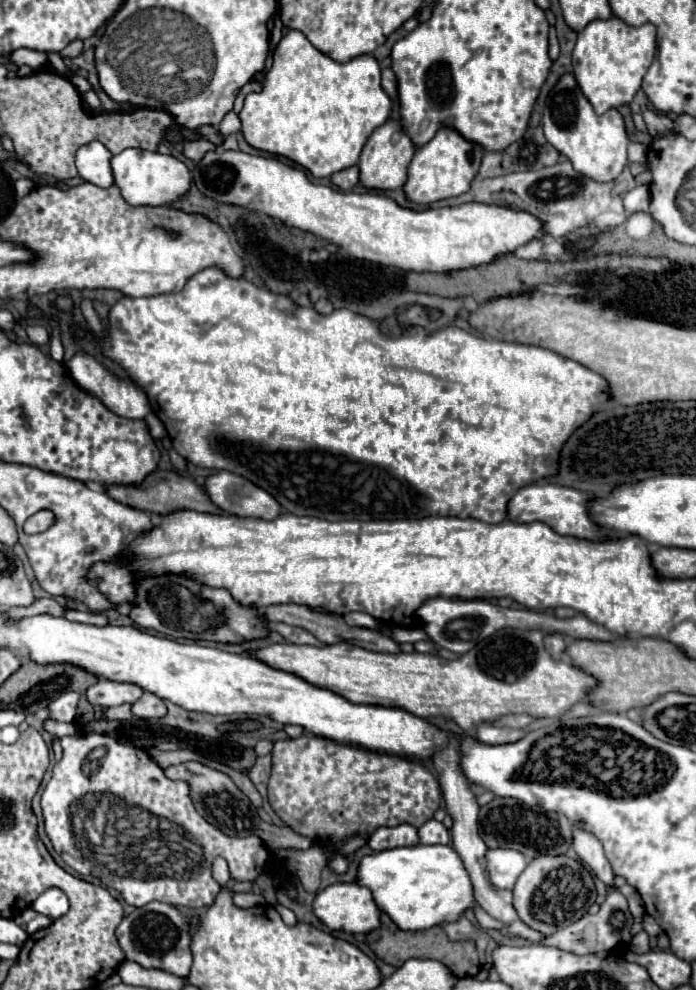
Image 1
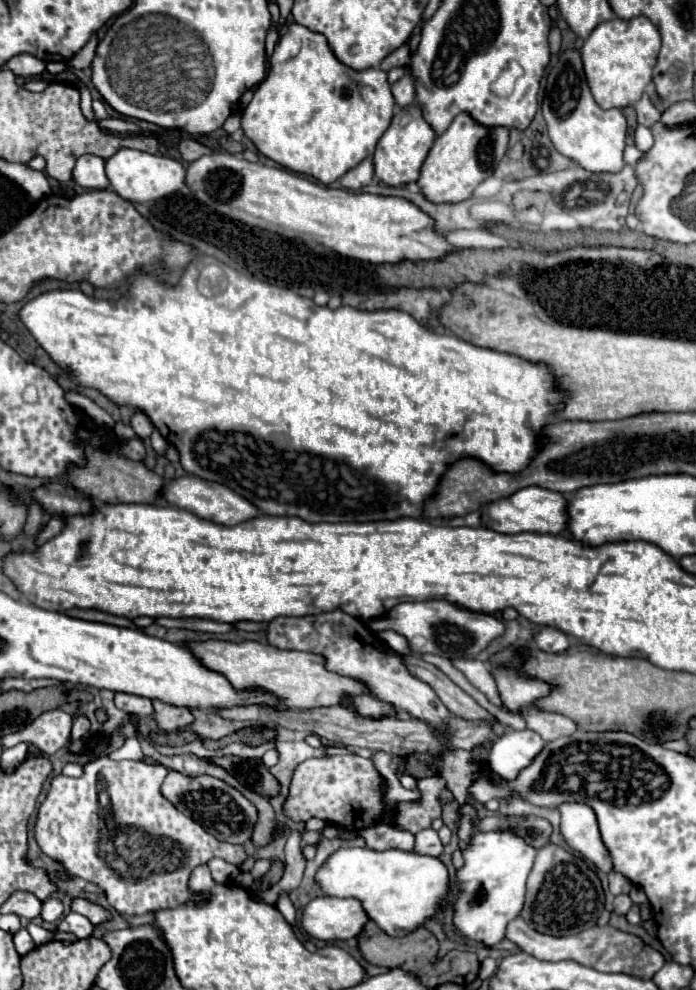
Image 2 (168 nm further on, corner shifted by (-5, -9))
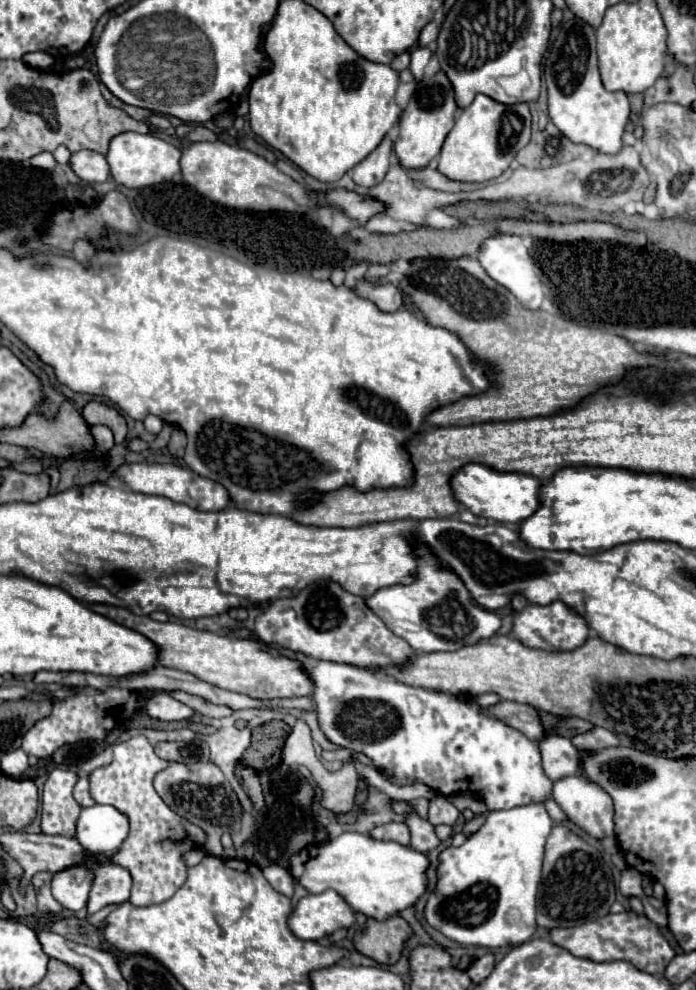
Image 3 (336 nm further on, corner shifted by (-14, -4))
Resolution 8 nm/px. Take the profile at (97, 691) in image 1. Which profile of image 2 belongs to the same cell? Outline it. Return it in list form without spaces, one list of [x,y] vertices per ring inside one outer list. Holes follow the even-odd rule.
[[[118,692],[116,698],[114,698],[114,702],[116,702],[116,708],[124,710],[126,714],[136,714],[136,716],[142,716],[142,718],[154,714],[154,706],[152,706],[150,698]]]

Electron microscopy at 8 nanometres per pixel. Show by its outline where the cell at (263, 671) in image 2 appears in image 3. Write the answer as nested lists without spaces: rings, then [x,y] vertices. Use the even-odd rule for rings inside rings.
[[[89,605],[91,611],[101,613],[113,619],[119,625],[125,625],[133,631],[143,633],[159,647],[159,665],[187,671],[201,681],[219,685],[235,693],[247,693],[255,699],[273,699],[273,697],[303,697],[313,693],[313,681],[305,673],[299,659],[279,655],[263,641],[237,639],[229,635],[219,635],[211,631],[199,631],[185,627],[181,623],[159,623],[147,615],[135,615],[129,609],[119,609],[111,605]]]

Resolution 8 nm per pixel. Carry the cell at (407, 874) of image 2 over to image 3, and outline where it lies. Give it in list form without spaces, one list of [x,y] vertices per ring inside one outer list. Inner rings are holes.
[[[343,833],[321,845],[307,845],[289,859],[293,879],[311,893],[333,889],[345,897],[357,913],[377,921],[385,921],[407,907],[413,907],[427,893],[427,869],[429,857],[425,853],[395,841],[377,841],[361,833]]]

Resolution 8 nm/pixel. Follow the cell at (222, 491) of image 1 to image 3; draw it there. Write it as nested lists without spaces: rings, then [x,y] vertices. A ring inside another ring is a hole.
[[[141,463],[141,465],[123,465],[115,471],[115,475],[123,485],[127,485],[129,489],[133,489],[137,493],[141,491],[145,495],[161,495],[175,503],[185,503],[199,511],[223,511],[233,505],[229,491],[221,483],[207,479],[207,477],[199,477],[195,471],[191,471],[187,467]]]

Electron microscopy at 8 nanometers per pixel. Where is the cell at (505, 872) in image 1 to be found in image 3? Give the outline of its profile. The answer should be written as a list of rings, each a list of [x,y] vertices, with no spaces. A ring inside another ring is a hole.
[[[541,803],[521,805],[507,811],[491,811],[485,825],[467,837],[461,847],[447,847],[439,855],[439,881],[435,891],[429,895],[425,907],[425,919],[429,925],[437,927],[445,937],[461,945],[477,947],[505,947],[525,943],[537,923],[535,923],[535,897],[541,879],[541,863],[545,841],[553,829],[553,821]]]

